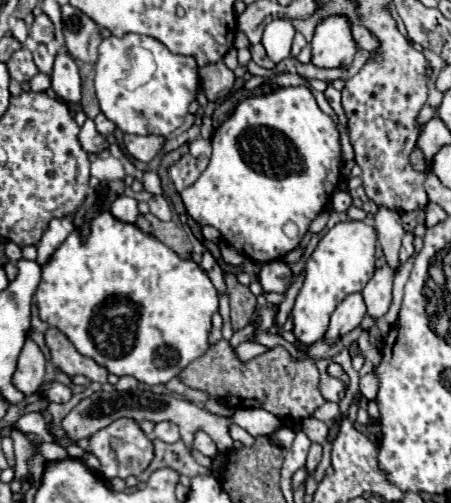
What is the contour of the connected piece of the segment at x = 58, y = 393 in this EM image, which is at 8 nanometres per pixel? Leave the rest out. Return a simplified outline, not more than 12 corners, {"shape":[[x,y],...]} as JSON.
{"shape":[[58,382],[42,384],[50,402],[68,402],[72,390]]}

